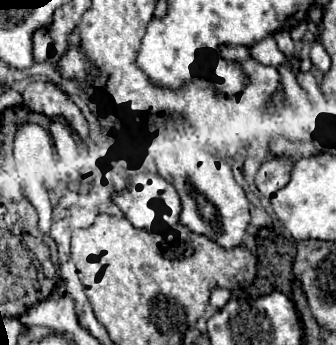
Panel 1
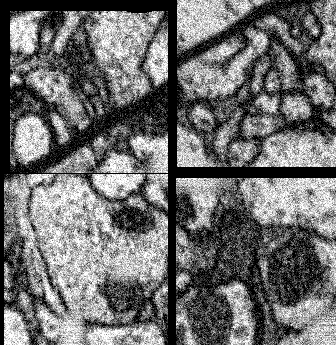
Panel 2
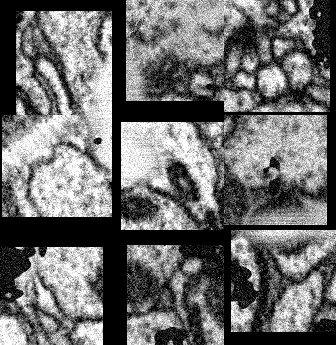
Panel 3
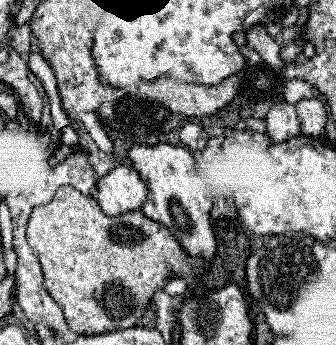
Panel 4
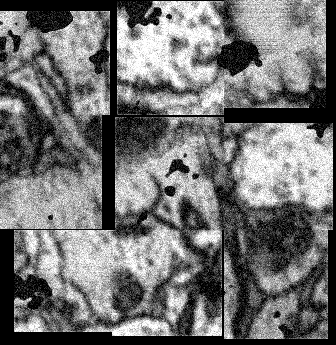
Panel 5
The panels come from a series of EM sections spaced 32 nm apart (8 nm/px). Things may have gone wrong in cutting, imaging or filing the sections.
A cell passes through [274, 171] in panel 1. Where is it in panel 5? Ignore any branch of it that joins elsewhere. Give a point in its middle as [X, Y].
[228, 148]

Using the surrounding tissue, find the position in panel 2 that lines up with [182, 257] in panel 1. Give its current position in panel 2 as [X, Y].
[142, 228]

